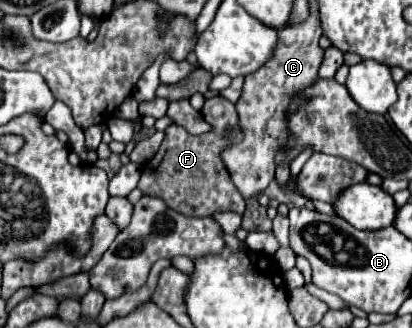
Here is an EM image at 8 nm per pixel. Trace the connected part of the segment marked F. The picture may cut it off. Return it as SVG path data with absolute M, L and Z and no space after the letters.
M211 97L203 105L203 117L211 125L211 131L203 133L203 135L191 135L191 133L187 133L185 127L181 127L177 123L171 123L165 129L165 139L163 139L159 151L155 153L155 157L151 161L147 161L147 167L151 171L143 171L141 181L139 181L139 189L145 195L153 195L153 197L163 199L173 211L189 215L189 217L213 217L217 211L233 211L237 215L243 215L245 213L245 199L241 197L241 193L233 185L231 175L225 171L225 163L221 159L221 151L225 147L229 147L233 143L241 143L241 125L237 123L235 105L225 97Z

